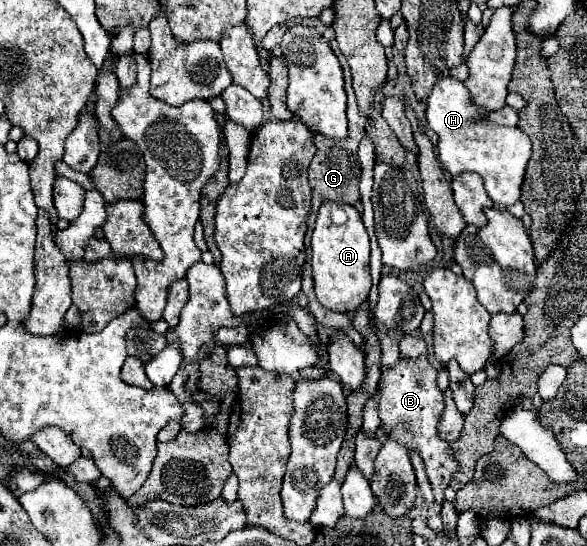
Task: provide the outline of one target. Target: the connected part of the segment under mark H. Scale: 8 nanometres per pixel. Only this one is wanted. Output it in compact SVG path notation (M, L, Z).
M451 76L439 80L433 86L433 90L431 90L429 98L427 98L427 124L439 136L437 152L439 152L441 166L451 176L457 176L461 172L477 172L483 178L485 190L487 190L489 198L493 200L493 204L497 208L507 208L507 206L511 206L511 204L515 204L519 200L525 168L527 168L527 162L531 158L531 142L529 142L529 136L525 132L521 132L519 128L489 122L487 116L489 116L489 112L485 108L481 108L481 106L471 102L471 94L463 86L463 82L451 78Z

